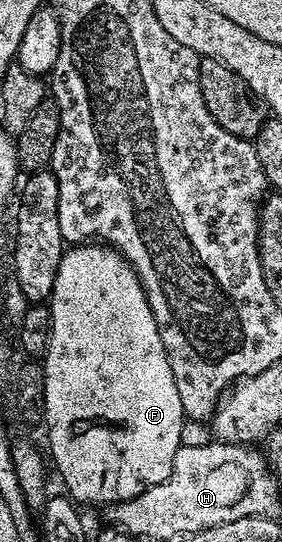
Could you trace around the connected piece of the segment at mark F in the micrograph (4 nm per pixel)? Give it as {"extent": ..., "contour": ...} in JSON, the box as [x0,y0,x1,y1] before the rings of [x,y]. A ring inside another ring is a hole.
{"extent":[41,243,181,507],"contour":[[[75,243],[75,245],[64,252],[63,258],[59,260],[57,267],[57,279],[53,283],[53,291],[51,292],[51,299],[49,308],[51,310],[51,334],[49,335],[49,343],[47,344],[47,356],[42,358],[41,364],[43,367],[43,378],[45,379],[45,411],[43,416],[45,418],[45,426],[47,425],[47,441],[51,444],[51,457],[55,460],[55,465],[59,468],[59,473],[64,477],[63,485],[66,496],[70,497],[75,503],[81,501],[88,501],[91,505],[107,505],[106,507],[114,506],[116,503],[124,500],[128,501],[132,497],[136,497],[141,491],[150,487],[150,485],[169,479],[171,474],[171,457],[177,455],[181,438],[179,438],[179,421],[181,422],[181,410],[179,407],[179,396],[177,395],[177,383],[172,381],[173,371],[169,359],[166,357],[165,347],[161,343],[161,335],[158,333],[157,319],[153,319],[153,311],[147,308],[147,292],[141,288],[139,283],[139,274],[135,272],[130,260],[124,257],[118,248],[107,245],[83,245],[87,243]]]}

